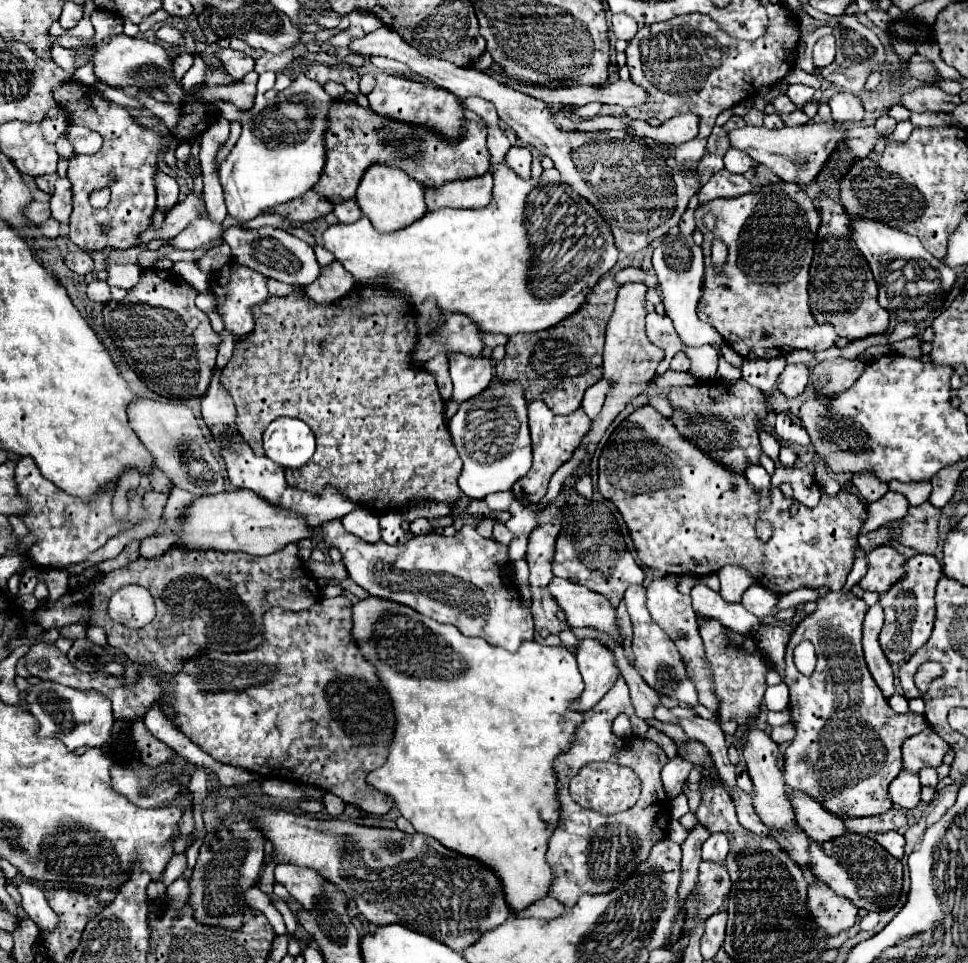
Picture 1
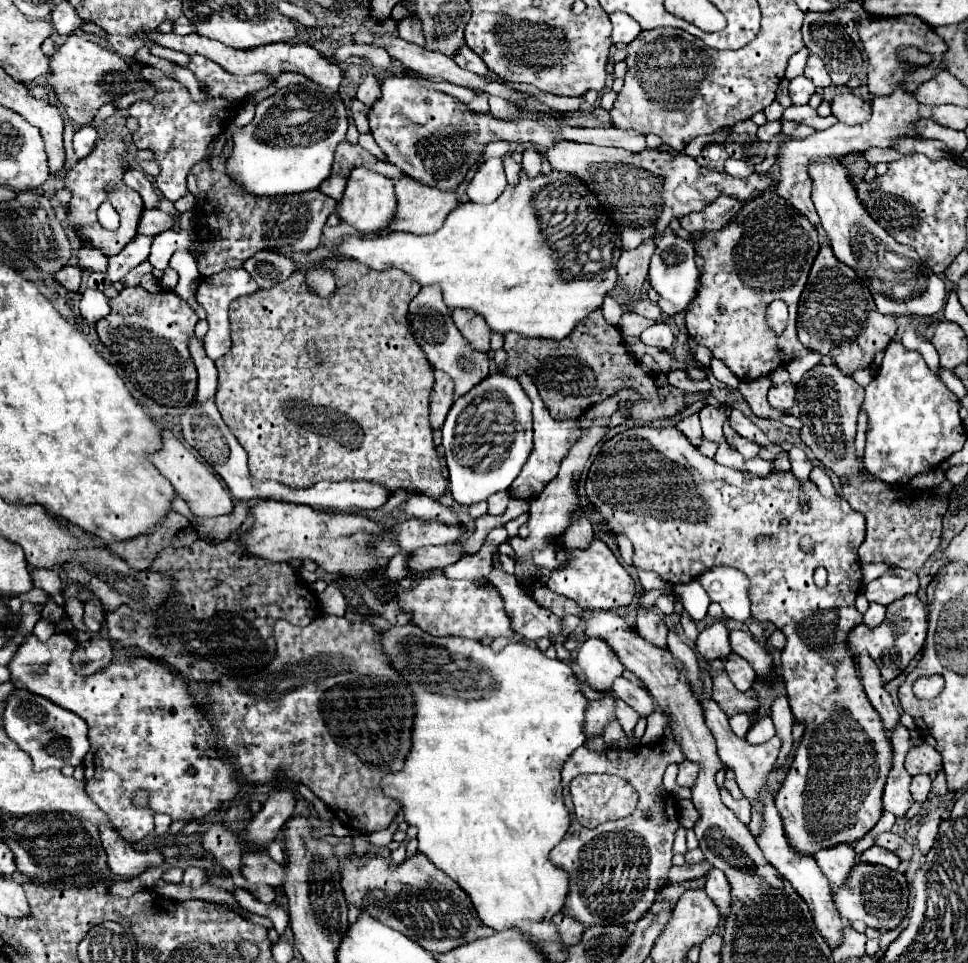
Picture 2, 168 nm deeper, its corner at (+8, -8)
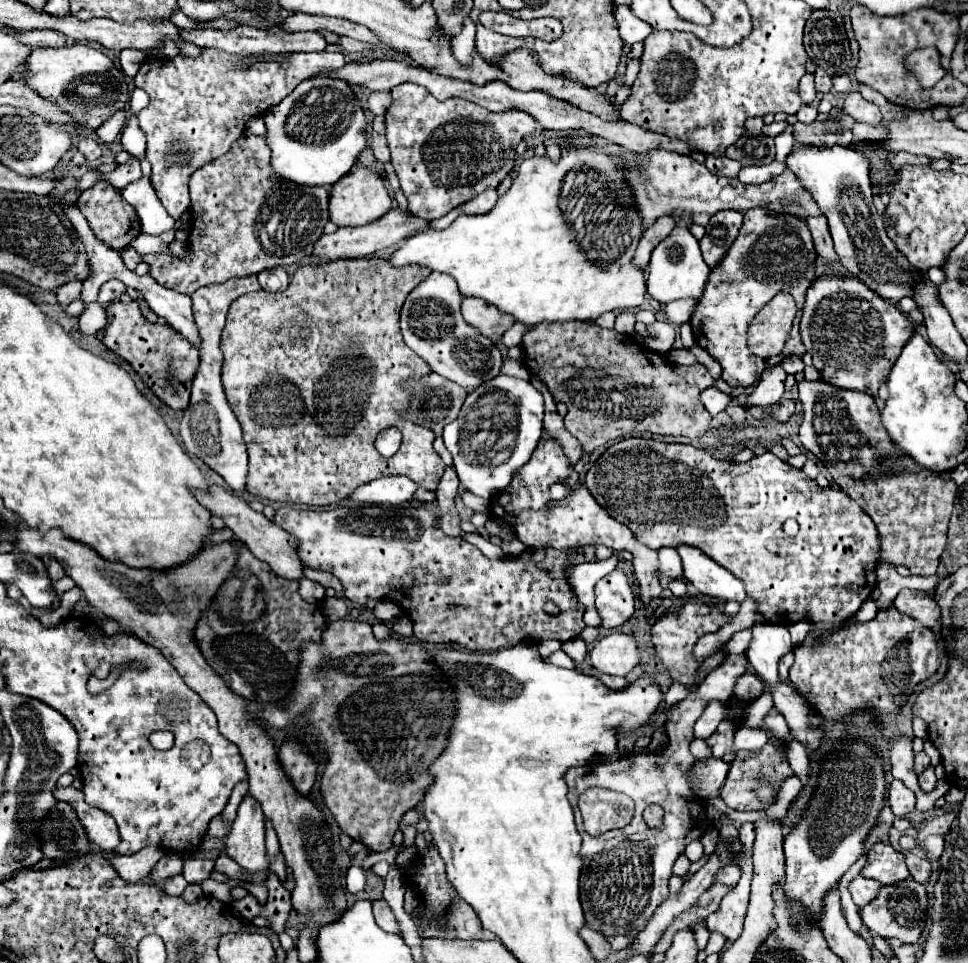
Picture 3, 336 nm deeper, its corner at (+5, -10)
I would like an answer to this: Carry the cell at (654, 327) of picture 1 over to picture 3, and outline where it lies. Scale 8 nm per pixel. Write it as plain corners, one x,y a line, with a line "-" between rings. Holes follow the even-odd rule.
657,320
651,326
647,326
647,330
643,334
643,342
649,350
655,350
659,354
667,354
675,342
675,330
669,322

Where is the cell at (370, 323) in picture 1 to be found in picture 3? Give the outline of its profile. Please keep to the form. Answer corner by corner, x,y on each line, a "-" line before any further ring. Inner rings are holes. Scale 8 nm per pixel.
359,258
359,260
335,260
329,264
311,264
311,266
301,266
291,282
289,288
279,292
279,294
271,294
265,290
253,292
253,294
245,294
241,298
237,298
227,314
227,324
223,328
221,334
221,350
223,350
223,390
227,394
227,402
231,406
231,410
235,412
241,428
243,428
243,440
247,444
247,454
249,454
249,474
247,474
247,492
257,496
257,498
265,498
271,502
285,502
285,504
305,504
305,506
331,506
337,504
341,500
345,500
357,486
373,482
381,476
393,476
393,474
405,474
411,480
415,480
419,486
427,488
427,490
435,490
443,472
445,472
445,464
441,460
441,456
433,450
433,432
429,432
427,428
421,428
405,418
399,416
399,412
409,408
409,394
401,388
401,382
407,378
419,378
431,372
429,364
425,364
425,360
421,360
405,342
399,330
399,310
407,298
407,294
421,282
425,280
425,276
429,276
431,270
425,266
417,266
417,264
409,264
409,266
401,266
395,268
387,258
-
397,426
403,434
403,442
401,448
395,456
391,458
383,458
377,450
375,450
375,438
381,430

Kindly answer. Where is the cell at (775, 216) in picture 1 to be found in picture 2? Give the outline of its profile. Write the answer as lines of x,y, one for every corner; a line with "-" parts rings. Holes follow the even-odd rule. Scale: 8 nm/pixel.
764,192
762,196
748,200
742,206
738,218
716,234
694,232
694,236
694,250
704,258
704,272
700,276
696,304
686,312
688,334
694,336
698,344
708,346
714,358
722,360
740,380
756,380
760,376
768,376
778,366
786,366
794,358
806,356
810,350
798,340
796,310
800,294
806,286
810,266
820,250
816,228
808,222
808,218
794,210
794,206
776,192
-
774,300
784,300
790,308
790,324
782,330
782,334
776,334
776,330
770,330
766,324
766,308

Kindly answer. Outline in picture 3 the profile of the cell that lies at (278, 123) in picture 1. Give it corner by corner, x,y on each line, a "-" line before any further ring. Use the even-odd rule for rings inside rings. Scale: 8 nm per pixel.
315,76
297,86
277,108
269,108
263,116
265,126
269,130
269,146
271,146
271,164
273,170
287,180
293,180
303,186
331,186
339,178
343,178
359,154
367,146
367,116
357,100
353,88
345,84
345,80
335,80
329,76

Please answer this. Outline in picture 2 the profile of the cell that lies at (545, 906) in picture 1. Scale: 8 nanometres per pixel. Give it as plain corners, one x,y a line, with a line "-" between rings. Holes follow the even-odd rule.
556,914
552,916
552,924
558,928
558,934
560,934
560,940
564,946
570,946
574,942
578,942
578,938
582,936
582,930
584,930
584,924
564,916
564,914

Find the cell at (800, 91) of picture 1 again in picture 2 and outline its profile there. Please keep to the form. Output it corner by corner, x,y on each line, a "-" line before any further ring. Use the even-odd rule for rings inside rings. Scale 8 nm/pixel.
804,76
790,80
790,100
792,100
792,104
808,104
814,90
816,90
816,86

